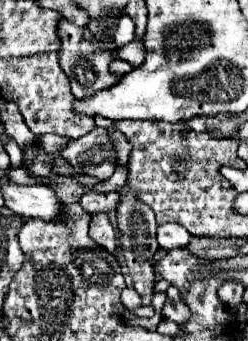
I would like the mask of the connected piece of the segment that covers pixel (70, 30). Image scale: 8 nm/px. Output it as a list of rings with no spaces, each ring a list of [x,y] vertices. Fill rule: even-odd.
[[[63,20],[59,24],[59,38],[61,38],[59,62],[71,80],[71,92],[75,98],[85,100],[99,90],[115,86],[123,78],[121,74],[115,74],[109,70],[109,64],[115,60],[115,50],[101,50],[99,42],[91,42],[91,34],[87,34],[87,28],[79,28]]]

